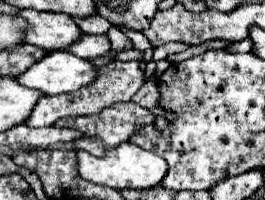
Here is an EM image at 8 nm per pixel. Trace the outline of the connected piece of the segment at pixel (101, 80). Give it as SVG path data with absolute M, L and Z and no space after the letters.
M111 61L103 67L99 67L97 79L91 85L85 85L69 95L43 95L39 97L37 105L33 107L31 115L27 117L25 125L27 127L49 127L53 125L57 119L63 117L77 117L77 115L95 115L101 109L117 103L117 101L131 101L131 97L137 93L135 87L139 89L145 83L144 72L140 69L139 61Z

